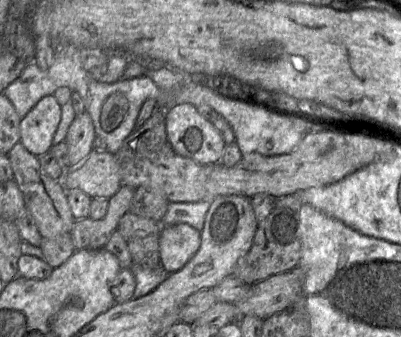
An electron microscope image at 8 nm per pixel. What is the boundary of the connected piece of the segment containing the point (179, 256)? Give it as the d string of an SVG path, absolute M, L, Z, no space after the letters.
M180 223L163 227L159 237L161 266L174 273L183 268L201 245L201 231Z

